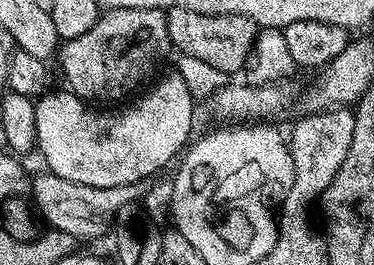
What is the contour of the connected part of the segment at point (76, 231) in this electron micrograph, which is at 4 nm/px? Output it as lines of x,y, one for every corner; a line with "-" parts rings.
48,171
32,178
31,201
42,222
49,229
58,229
71,235
78,242
89,241
92,237
101,237
114,228
119,210
127,205
140,202
140,184
123,187
87,187
87,183
71,183

